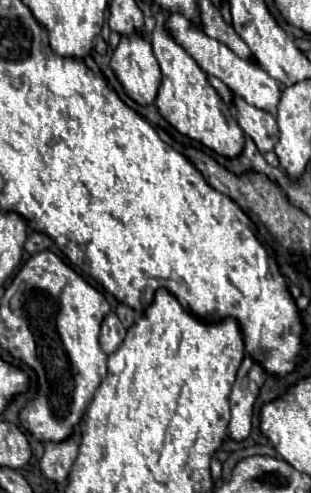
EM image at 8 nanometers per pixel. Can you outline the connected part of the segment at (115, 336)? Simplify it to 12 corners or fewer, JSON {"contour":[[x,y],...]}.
{"contour":[[110,312],[102,322],[100,348],[112,354],[124,340],[126,330]]}

